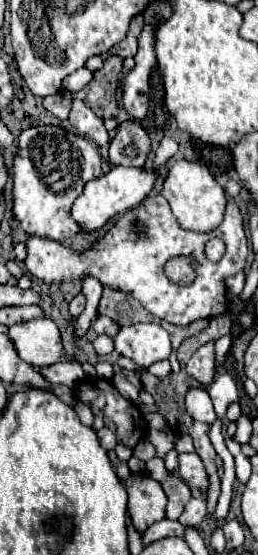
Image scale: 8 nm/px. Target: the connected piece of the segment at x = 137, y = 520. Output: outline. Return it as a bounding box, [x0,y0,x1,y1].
[125,473,167,533]

